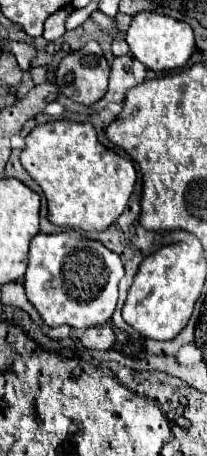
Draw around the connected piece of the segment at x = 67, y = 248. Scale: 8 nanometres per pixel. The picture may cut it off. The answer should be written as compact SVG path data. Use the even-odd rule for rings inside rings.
M78 231L58 235L38 233L30 243L24 287L28 301L36 307L46 325L88 329L110 321L118 301L118 281L122 277L124 267L120 257L100 241L88 239Z

